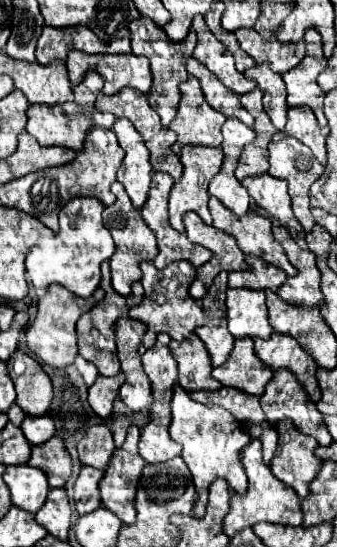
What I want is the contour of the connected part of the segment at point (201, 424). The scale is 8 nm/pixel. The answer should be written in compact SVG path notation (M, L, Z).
M178 383L174 385L172 397L172 423L170 423L170 437L182 445L182 459L186 461L188 469L192 471L194 485L198 491L198 503L194 505L194 517L202 517L208 505L208 489L216 477L224 477L234 493L246 493L248 477L242 467L240 455L242 449L250 443L250 433L242 429L242 423L222 407L206 407L196 403L188 391L184 391Z

